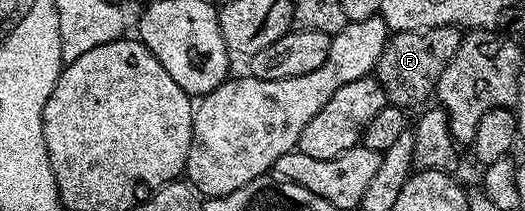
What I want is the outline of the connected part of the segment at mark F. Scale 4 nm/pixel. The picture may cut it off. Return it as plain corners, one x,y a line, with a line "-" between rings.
452,24
419,32
393,33
387,39
376,69
377,82
386,91
387,101
403,110
425,105
425,100
435,95
440,74
444,74
444,66
452,62
452,54
456,54
462,38
463,33

